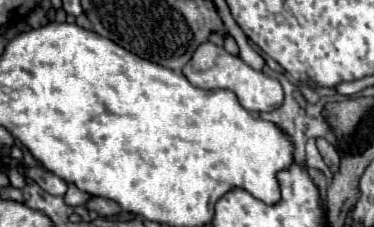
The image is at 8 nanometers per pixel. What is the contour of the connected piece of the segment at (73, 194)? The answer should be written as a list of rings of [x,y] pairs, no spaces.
[[[70,185],[68,191],[66,191],[66,195],[64,195],[64,201],[66,201],[68,205],[86,205],[90,199],[92,199],[92,197],[90,197],[88,193],[76,189],[74,185]]]

